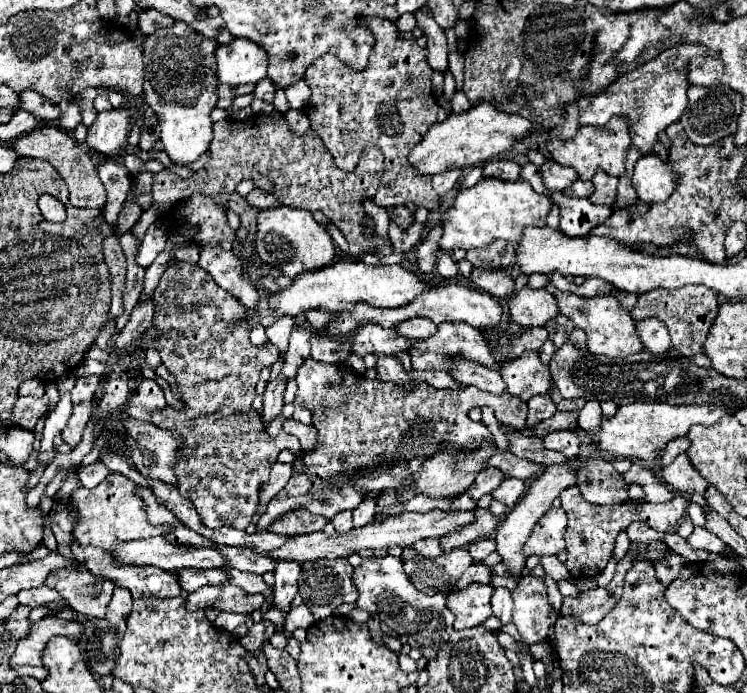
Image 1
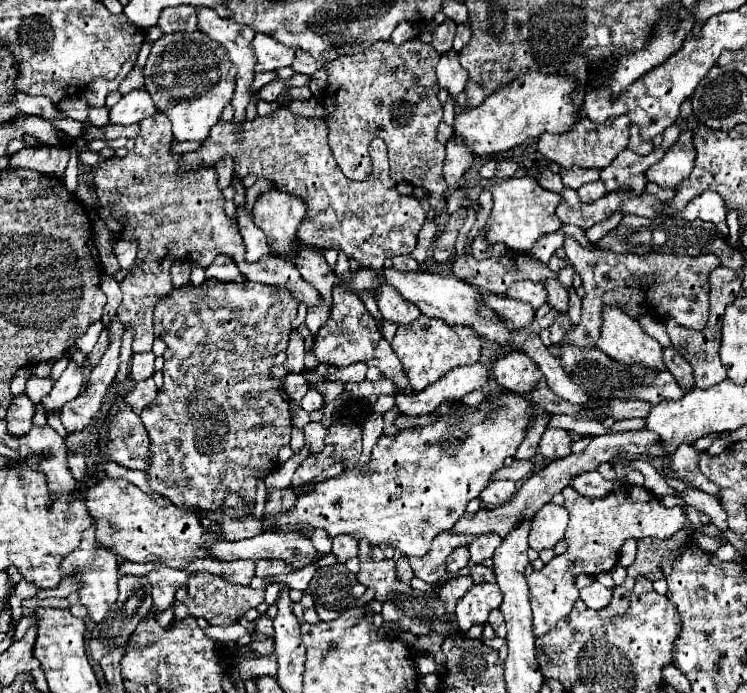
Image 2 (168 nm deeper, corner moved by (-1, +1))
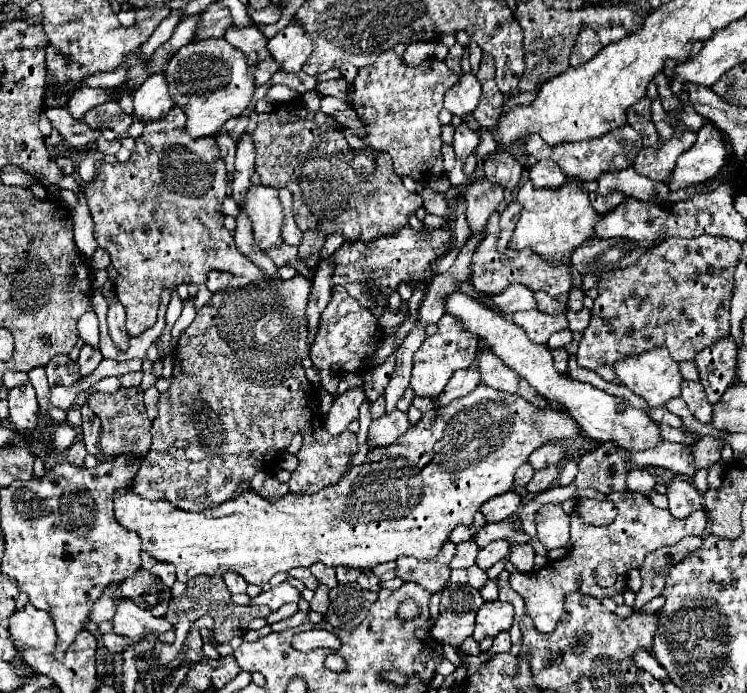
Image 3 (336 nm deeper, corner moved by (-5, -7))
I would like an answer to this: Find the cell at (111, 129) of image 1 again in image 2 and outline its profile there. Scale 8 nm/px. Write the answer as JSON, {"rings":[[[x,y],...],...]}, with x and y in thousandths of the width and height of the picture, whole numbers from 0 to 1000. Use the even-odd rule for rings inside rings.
{"rings":[[[179,128],[171,137],[166,137],[158,152],[147,160],[147,177],[150,180],[177,180],[190,175],[193,169],[206,166],[212,157],[201,140],[201,134],[190,128]]]}

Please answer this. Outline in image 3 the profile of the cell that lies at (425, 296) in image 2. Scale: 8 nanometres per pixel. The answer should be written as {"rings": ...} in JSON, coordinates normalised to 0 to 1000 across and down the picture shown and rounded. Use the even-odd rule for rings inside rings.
{"rings":[[[608,420],[597,426],[592,437],[594,437],[594,449],[608,455],[608,460],[618,469],[621,478],[637,483],[645,495],[651,495],[659,509],[664,509],[683,532],[693,535],[693,541],[701,544],[715,561],[720,561],[723,570],[728,570],[734,579],[752,582],[787,631],[798,636],[825,636],[827,645],[846,648],[846,651],[870,648],[884,636],[881,613],[865,599],[865,593],[849,590],[838,576],[814,570],[793,558],[790,553],[779,553],[779,550],[763,547],[760,541],[747,538],[742,530],[736,504],[731,498],[715,498],[704,486],[701,475],[688,469],[677,455],[651,443],[648,437],[637,434],[635,429],[618,420]]]}

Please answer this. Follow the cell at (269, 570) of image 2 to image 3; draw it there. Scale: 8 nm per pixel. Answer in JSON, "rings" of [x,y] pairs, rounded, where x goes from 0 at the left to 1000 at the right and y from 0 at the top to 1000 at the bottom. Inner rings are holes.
{"rings":[[[394,821],[394,833],[396,835],[402,835],[412,850],[423,850],[426,847],[426,838],[423,838],[423,833],[415,827],[415,821]]]}

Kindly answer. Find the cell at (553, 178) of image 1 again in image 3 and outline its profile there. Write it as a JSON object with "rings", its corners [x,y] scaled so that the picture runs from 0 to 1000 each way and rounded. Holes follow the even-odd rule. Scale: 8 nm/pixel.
{"rings":[[[846,241],[843,244],[830,244],[827,250],[806,250],[806,255],[798,258],[801,273],[798,278],[819,278],[819,276],[830,276],[835,281],[846,281],[862,290],[876,290],[876,284],[886,284],[892,290],[900,287],[900,278],[894,273],[894,261],[873,261],[862,253],[854,253]]]}

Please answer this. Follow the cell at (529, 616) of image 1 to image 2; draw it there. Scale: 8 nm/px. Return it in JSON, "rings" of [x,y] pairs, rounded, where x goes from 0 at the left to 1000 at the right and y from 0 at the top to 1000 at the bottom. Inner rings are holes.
{"rings":[[[833,700],[825,706],[825,711],[817,711],[803,720],[779,717],[766,703],[758,703],[752,714],[758,717],[755,732],[763,740],[763,752],[760,752],[760,763],[755,775],[760,784],[760,792],[758,798],[744,801],[731,812],[726,824],[704,833],[710,847],[710,873],[715,885],[718,919],[734,913],[752,890],[758,890],[766,882],[766,873],[774,864],[774,856],[768,856],[768,833],[774,833],[776,827],[784,827],[784,830],[814,827],[825,818],[827,798],[835,781],[862,778],[862,775],[894,778],[908,763],[913,763],[921,752],[910,729],[889,732],[886,723],[862,703]]]}

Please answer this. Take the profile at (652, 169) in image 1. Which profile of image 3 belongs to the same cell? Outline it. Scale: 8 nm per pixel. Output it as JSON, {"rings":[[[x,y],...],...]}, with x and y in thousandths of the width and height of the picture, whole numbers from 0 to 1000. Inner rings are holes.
{"rings":[[[942,180],[934,189],[932,206],[913,221],[913,227],[908,227],[894,267],[897,276],[929,270],[953,258],[972,235],[972,224],[964,189],[956,180]]]}

